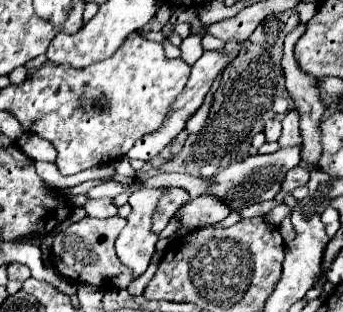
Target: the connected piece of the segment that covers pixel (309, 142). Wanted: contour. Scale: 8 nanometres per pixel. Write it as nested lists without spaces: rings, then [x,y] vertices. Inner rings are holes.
[[[299,23],[294,30],[290,31],[284,39],[284,57],[282,57],[282,69],[284,69],[284,79],[286,79],[286,89],[290,99],[294,101],[294,107],[300,113],[300,133],[304,139],[304,147],[302,147],[302,159],[310,161],[310,163],[318,163],[320,155],[322,155],[322,145],[320,145],[320,131],[318,125],[324,117],[324,109],[322,107],[322,99],[318,99],[318,85],[316,79],[312,75],[308,75],[306,71],[302,71],[294,59],[294,45],[296,41],[302,37],[302,33],[306,31],[306,23]]]

